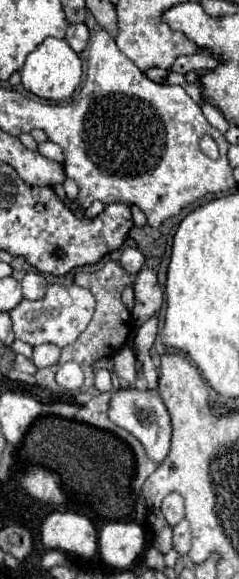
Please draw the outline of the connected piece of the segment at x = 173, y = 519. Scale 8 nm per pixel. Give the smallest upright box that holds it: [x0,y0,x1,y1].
[162,493,184,527]

